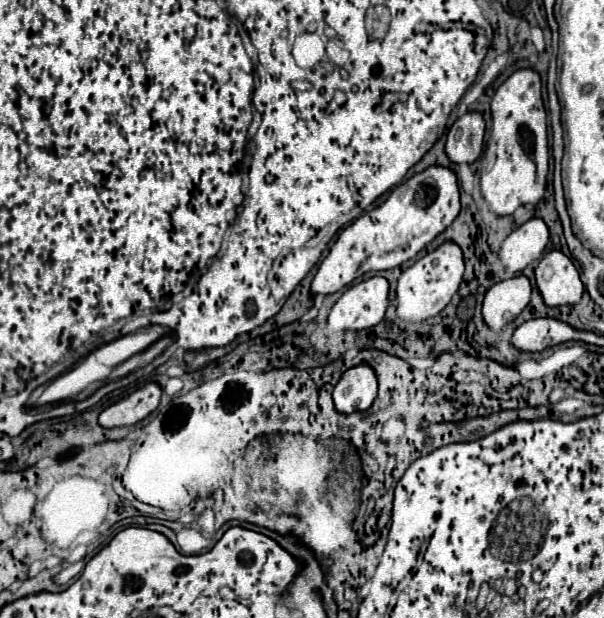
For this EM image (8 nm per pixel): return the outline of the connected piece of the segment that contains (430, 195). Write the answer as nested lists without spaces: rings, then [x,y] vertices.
[[[428,166],[396,186],[388,198],[372,212],[362,214],[346,226],[328,256],[318,266],[312,280],[312,294],[324,296],[342,290],[356,278],[372,270],[396,268],[416,256],[426,244],[442,234],[460,212],[460,186],[456,172],[446,166]]]

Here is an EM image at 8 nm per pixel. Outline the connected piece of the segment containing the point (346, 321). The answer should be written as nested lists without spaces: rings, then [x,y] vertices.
[[[372,276],[360,284],[350,286],[328,316],[328,332],[362,330],[376,326],[388,306],[388,280],[384,276]]]

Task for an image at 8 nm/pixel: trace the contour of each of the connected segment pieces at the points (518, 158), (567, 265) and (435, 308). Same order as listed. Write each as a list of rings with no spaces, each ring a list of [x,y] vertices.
[[[534,68],[516,70],[492,98],[492,130],[480,157],[482,196],[498,216],[512,214],[522,204],[536,204],[546,190],[550,149],[542,102],[542,80]]]
[[[550,250],[536,266],[536,284],[548,306],[576,304],[582,298],[582,280],[572,258]]]
[[[444,240],[434,252],[428,252],[426,256],[416,260],[416,264],[412,264],[400,274],[396,288],[398,316],[410,322],[436,316],[440,310],[446,308],[446,304],[458,292],[462,276],[464,276],[464,254],[456,242]]]

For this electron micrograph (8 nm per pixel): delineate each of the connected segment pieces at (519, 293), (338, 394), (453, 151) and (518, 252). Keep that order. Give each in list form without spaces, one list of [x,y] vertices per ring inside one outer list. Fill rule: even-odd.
[[[524,274],[496,282],[484,296],[482,316],[490,330],[504,328],[530,302],[530,280]]]
[[[360,362],[342,372],[334,386],[334,406],[342,414],[368,410],[378,392],[378,378],[370,364]]]
[[[466,112],[464,116],[460,116],[448,130],[446,140],[448,158],[456,164],[474,162],[482,152],[484,132],[486,124],[480,112]]]
[[[530,218],[518,230],[512,230],[504,240],[500,258],[508,274],[518,274],[528,264],[536,262],[548,244],[548,226],[542,218]]]

